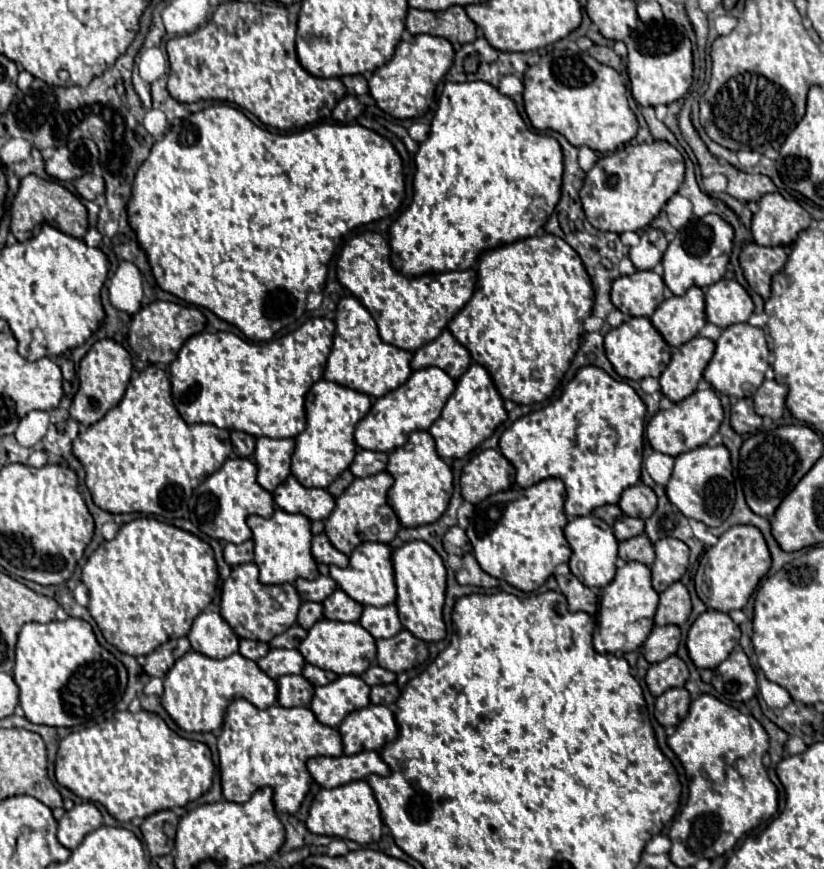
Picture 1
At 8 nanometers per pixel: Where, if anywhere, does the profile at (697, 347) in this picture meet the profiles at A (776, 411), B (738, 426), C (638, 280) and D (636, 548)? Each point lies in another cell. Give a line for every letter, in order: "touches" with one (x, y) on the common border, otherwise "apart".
A: apart
B: apart
C: apart
D: apart

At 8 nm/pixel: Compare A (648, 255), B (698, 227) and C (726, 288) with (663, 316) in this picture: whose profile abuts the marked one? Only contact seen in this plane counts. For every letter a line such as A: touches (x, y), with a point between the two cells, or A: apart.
A: apart
B: touches (687, 290)
C: touches (704, 306)

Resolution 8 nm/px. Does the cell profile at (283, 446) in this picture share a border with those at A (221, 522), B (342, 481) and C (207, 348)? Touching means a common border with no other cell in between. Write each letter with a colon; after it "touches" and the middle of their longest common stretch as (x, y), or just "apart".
A: touches (256, 477)
B: apart
C: touches (275, 438)

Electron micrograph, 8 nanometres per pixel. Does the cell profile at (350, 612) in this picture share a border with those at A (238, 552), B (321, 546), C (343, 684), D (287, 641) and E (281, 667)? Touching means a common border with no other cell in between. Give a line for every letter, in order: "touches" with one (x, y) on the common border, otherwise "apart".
A: apart
B: apart
C: apart
D: apart
E: apart

